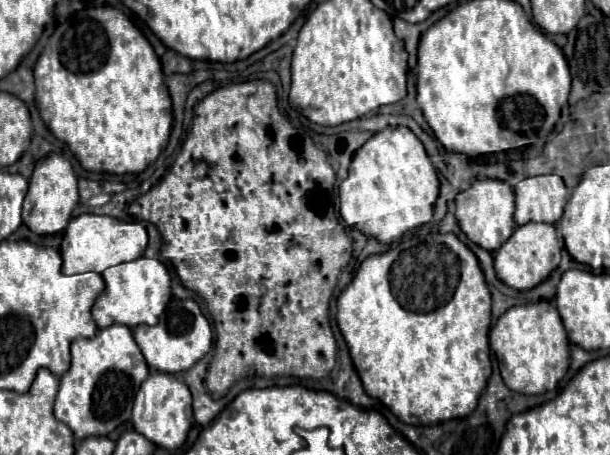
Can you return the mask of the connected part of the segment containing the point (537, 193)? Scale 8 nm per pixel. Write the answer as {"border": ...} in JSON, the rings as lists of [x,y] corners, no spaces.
{"border":[[[557,174],[533,176],[533,178],[521,180],[515,186],[515,222],[517,222],[517,226],[523,226],[527,222],[555,224],[561,218],[561,214],[563,214],[567,198],[569,198],[567,188],[565,188],[561,176],[557,176]]]}

